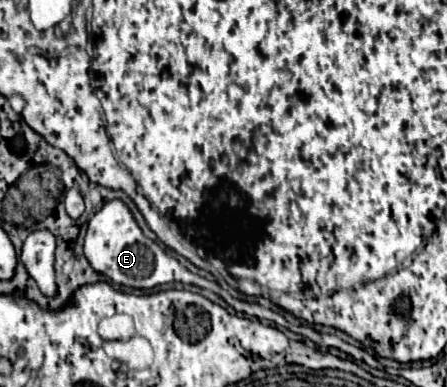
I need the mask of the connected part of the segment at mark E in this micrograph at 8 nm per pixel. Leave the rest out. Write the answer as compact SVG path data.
M113 199L109 203L103 205L103 209L99 209L93 219L89 221L89 229L87 229L87 235L85 235L85 257L87 261L91 263L91 267L109 277L113 283L117 285L125 285L125 287L133 287L133 289L151 289L155 285L161 285L161 283L173 283L173 281L179 281L179 283L189 283L189 285L197 285L197 287L203 287L203 289L209 289L213 293L217 293L221 299L225 299L231 307L235 307L235 311L239 313L245 313L245 315L253 315L253 317L259 317L259 319L267 319L267 321L275 321L279 327L287 327L289 331L293 333L299 333L307 339L311 339L315 345L319 347L337 347L349 355L355 361L363 361L368 366L375 369L383 369L376 356L368 353L365 349L355 347L352 344L341 341L339 337L335 335L323 335L323 333L317 333L313 327L308 324L292 324L280 313L273 313L271 309L265 309L257 303L247 303L247 301L241 301L241 299L235 299L231 297L227 291L223 291L215 281L207 281L199 275L193 275L191 271L187 271L175 257L167 255L153 239L145 237L143 231L139 229L139 225L135 223L133 215L129 213L129 209L125 207L123 201L119 199Z

